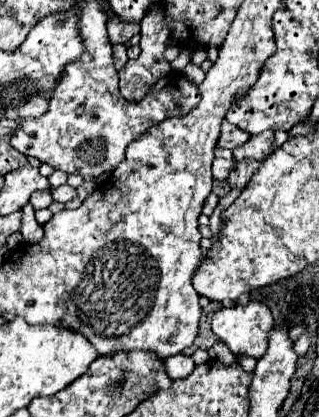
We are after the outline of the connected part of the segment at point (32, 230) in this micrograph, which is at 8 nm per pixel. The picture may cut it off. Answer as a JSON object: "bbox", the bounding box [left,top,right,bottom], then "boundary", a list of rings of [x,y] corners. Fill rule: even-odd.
{"bbox":[20,203,44,243],"boundary":[[[28,203],[24,209],[24,217],[22,217],[22,227],[20,233],[24,237],[24,241],[28,243],[38,243],[44,237],[44,227],[38,225],[38,221],[34,219],[34,207]]]}

